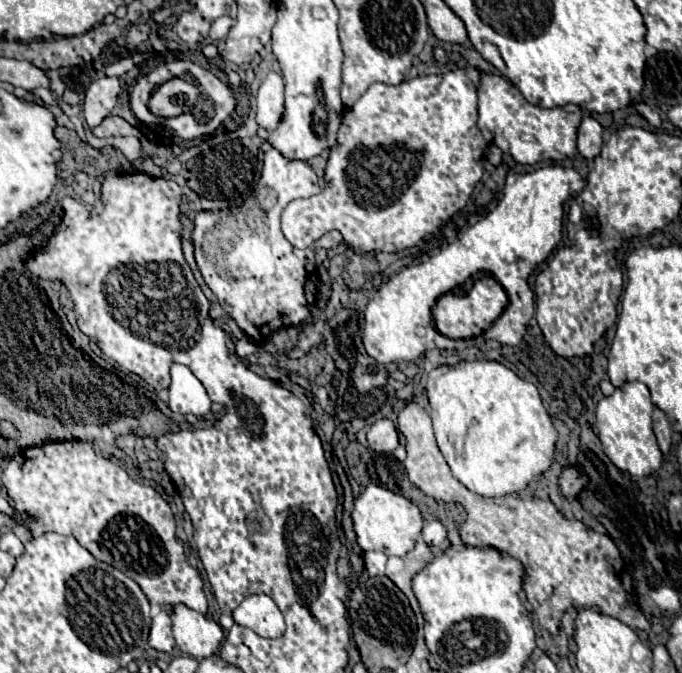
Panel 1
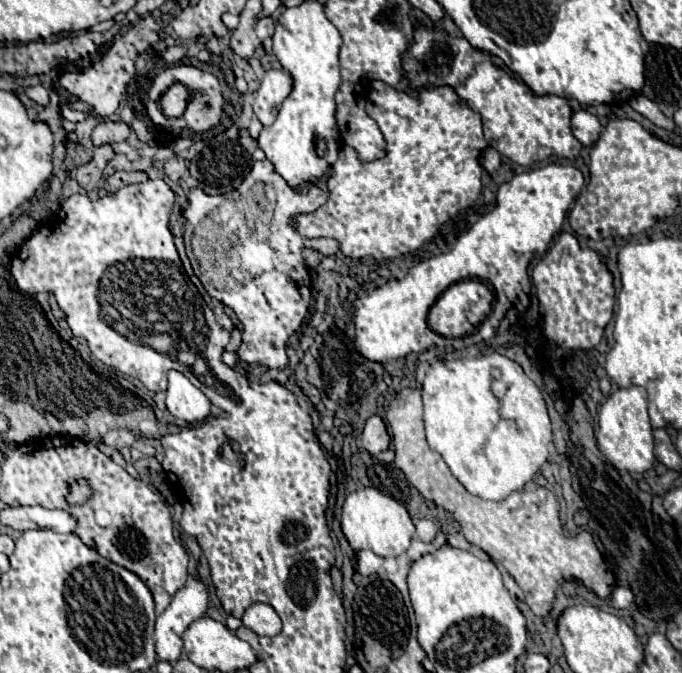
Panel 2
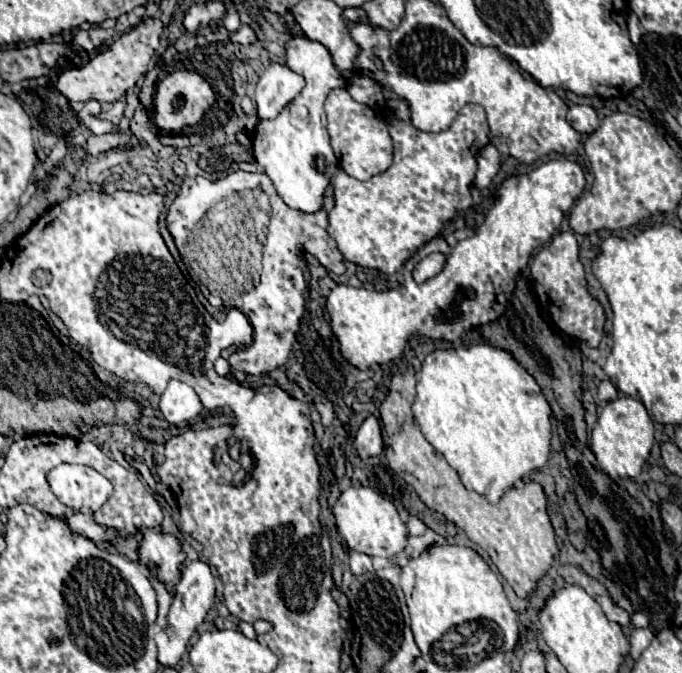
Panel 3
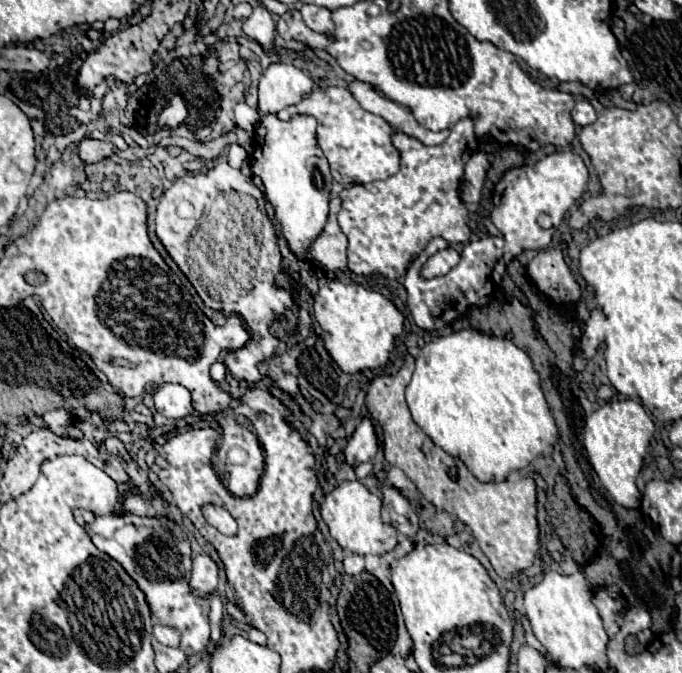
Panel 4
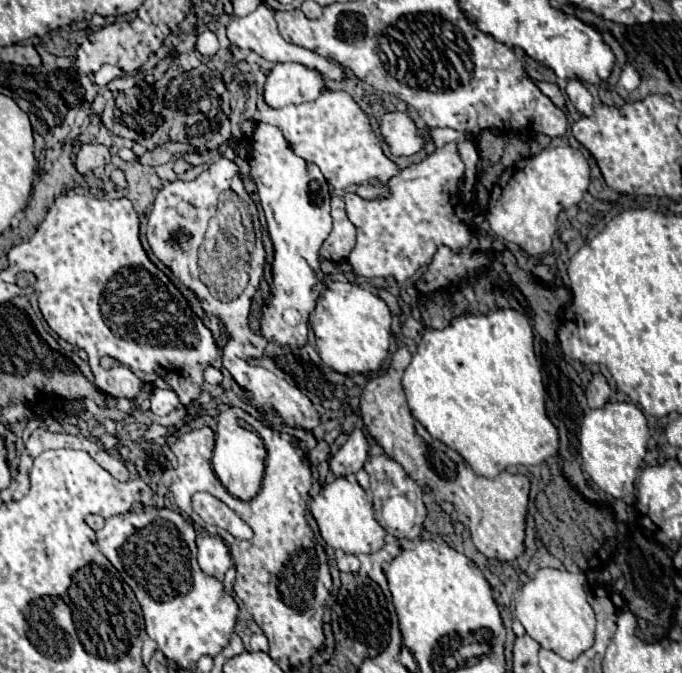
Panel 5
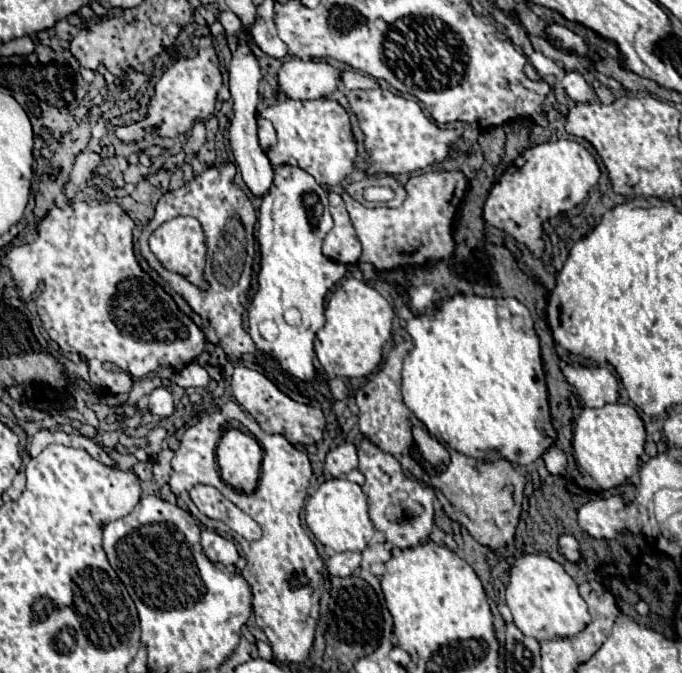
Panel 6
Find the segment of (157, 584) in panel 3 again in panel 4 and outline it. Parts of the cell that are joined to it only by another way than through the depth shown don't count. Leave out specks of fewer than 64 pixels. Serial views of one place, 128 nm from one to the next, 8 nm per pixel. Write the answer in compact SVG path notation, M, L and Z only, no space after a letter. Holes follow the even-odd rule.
M156 624L154 626L154 636L156 636L158 642L162 642L166 646L178 646L180 644L180 632L176 632L176 628Z

